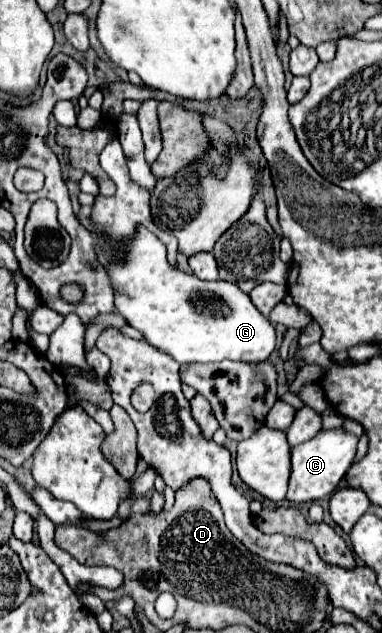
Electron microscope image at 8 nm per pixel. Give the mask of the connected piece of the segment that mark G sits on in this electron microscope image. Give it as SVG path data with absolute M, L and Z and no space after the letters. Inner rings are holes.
M137 227L137 235L129 241L131 253L125 253L121 265L103 261L111 287L115 291L115 311L137 329L149 345L171 355L177 363L213 363L213 361L265 361L275 349L275 329L265 315L251 303L249 295L239 291L235 283L203 281L193 273L185 273L167 261L165 245L145 227ZM201 297L217 299L223 315L203 305L195 305Z

